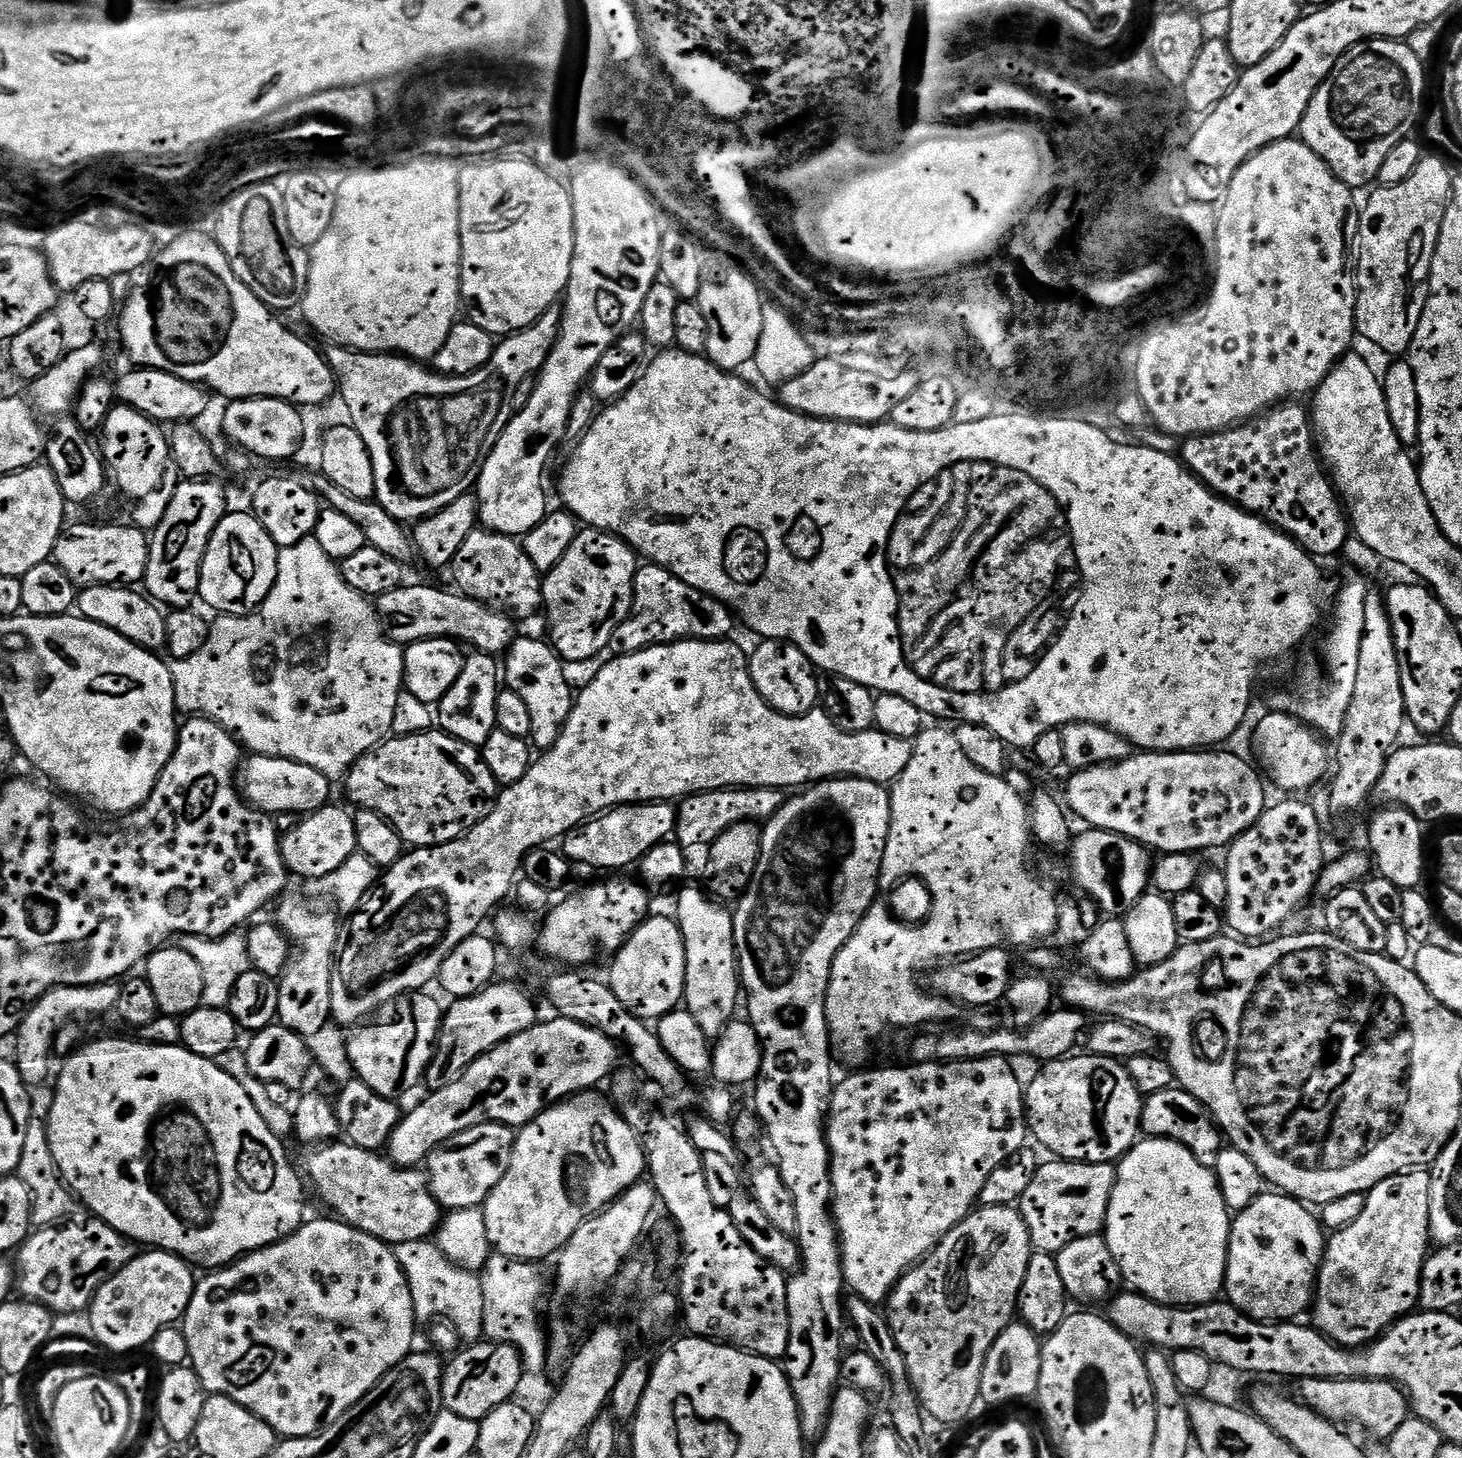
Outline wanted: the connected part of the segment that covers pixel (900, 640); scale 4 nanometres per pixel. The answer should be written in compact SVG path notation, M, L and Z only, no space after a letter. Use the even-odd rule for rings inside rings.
M968 456L968 460L944 464L940 472L928 476L927 492L928 496L904 496L904 504L900 504L900 512L896 512L892 528L888 528L888 540L884 540L884 576L888 576L892 596L896 596L896 644L900 644L900 660L904 660L904 668L908 668L920 684L928 684L928 688L940 688L940 692L952 692L952 696L1000 696L1000 692L1008 692L1008 688L1016 688L1016 684L1024 684L1024 680L1032 680L1032 676L1040 672L1040 664L1044 664L1044 660L1052 656L1052 648L1064 640L1064 632L1068 632L1068 624L1076 620L1076 608L1080 608L1080 600L1084 600L1084 584L1088 584L1088 580L1084 580L1084 564L1080 564L1080 552L1076 552L1076 532L1072 532L1068 504L1064 504L1044 480L1036 480L1032 472L1024 472L1024 468L1016 468L1016 464L1004 464L1004 460L984 460L984 456ZM980 504L984 508L996 507L1005 522L1016 527L1016 540L979 540L974 533L967 532L968 520L979 514Z

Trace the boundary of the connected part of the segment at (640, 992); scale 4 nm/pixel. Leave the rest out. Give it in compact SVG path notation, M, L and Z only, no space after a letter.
M649 915L647 920L643 920L632 931L628 941L611 957L611 960L612 969L606 977L607 983L614 990L614 994L618 994L618 1002L622 1002L622 1006L626 1006L626 1010L630 1010L632 1016L637 1016L645 1022L655 1022L681 1007L686 986L686 946L680 925L671 915Z

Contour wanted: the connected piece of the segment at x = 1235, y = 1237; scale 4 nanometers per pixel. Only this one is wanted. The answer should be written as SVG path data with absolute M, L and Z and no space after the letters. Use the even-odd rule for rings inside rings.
M1272 1190L1261 1194L1249 1208L1233 1219L1232 1233L1228 1239L1228 1265L1224 1275L1224 1292L1227 1303L1256 1320L1292 1322L1309 1311L1316 1295L1316 1275L1324 1260L1326 1232L1311 1207L1292 1196Z

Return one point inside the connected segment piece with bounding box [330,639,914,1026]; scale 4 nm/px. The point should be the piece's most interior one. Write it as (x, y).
(670, 721)

